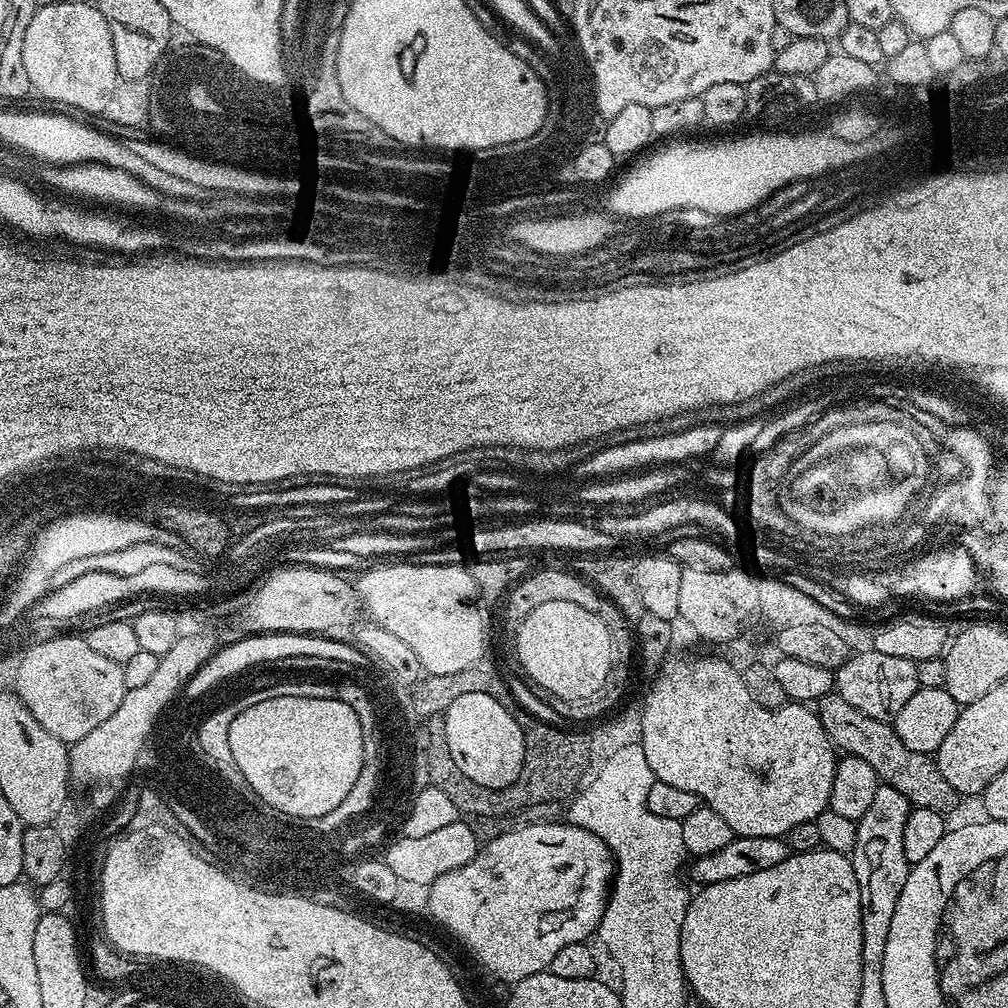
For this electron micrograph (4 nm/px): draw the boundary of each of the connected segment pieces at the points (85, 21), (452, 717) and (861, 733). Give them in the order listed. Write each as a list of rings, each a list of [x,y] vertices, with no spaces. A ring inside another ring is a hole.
[[[73,2],[70,6],[46,6],[45,8],[37,7],[34,14],[34,22],[30,22],[30,27],[26,29],[26,42],[22,46],[22,62],[26,62],[26,74],[30,74],[30,82],[33,89],[44,95],[45,101],[67,101],[71,105],[80,106],[82,110],[91,113],[104,114],[108,111],[108,106],[118,92],[118,66],[114,62],[114,42],[110,42],[110,26],[106,26],[106,18],[102,18],[102,14],[91,3],[80,4]]]
[[[465,696],[456,700],[452,710],[442,717],[443,736],[452,743],[453,762],[460,764],[476,782],[501,783],[508,787],[523,769],[522,754],[518,750],[518,734],[510,726],[512,713],[503,713],[487,696]]]
[[[833,690],[824,696],[814,708],[819,716],[826,734],[832,740],[832,744],[841,753],[862,758],[874,770],[877,781],[886,786],[894,786],[902,798],[906,798],[909,804],[915,808],[925,808],[943,814],[950,813],[952,807],[958,801],[958,794],[946,778],[942,778],[942,770],[938,770],[935,759],[927,752],[915,752],[910,750],[898,738],[895,727],[889,721],[870,718],[870,714],[862,714],[862,710],[854,710],[846,698],[842,698]]]

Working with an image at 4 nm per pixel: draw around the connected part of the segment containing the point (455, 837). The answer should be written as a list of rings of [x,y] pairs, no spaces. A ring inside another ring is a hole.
[[[458,818],[454,822],[440,824],[438,830],[430,830],[430,834],[422,838],[410,838],[407,834],[400,834],[382,853],[383,862],[402,882],[411,881],[423,886],[432,884],[442,878],[442,874],[450,874],[450,870],[458,870],[475,858],[478,851],[478,832],[467,822],[467,819]]]

